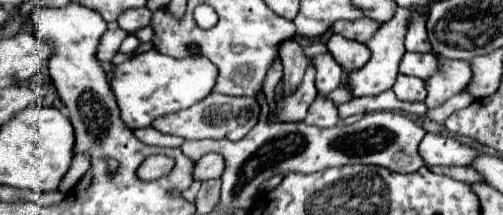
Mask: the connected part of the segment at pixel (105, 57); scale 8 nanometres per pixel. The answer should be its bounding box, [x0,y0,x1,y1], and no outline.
[96,29,128,61]

